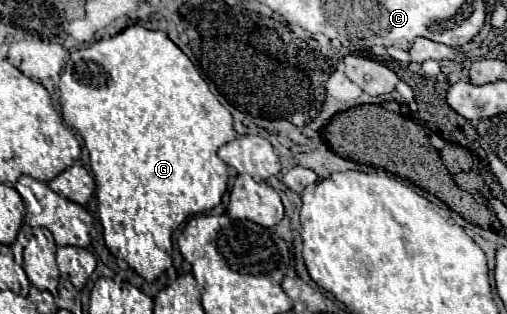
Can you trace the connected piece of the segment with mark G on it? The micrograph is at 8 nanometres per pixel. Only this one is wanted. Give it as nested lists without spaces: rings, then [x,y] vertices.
[[[138,24],[124,28],[122,32],[118,32],[112,38],[102,38],[84,50],[72,52],[64,72],[60,76],[58,90],[60,90],[62,118],[64,118],[66,126],[76,130],[82,136],[88,152],[90,152],[91,173],[96,185],[95,195],[98,198],[98,216],[100,216],[100,222],[104,228],[104,242],[114,256],[126,260],[144,280],[154,282],[164,270],[168,270],[172,266],[170,252],[173,251],[172,235],[174,230],[184,220],[188,220],[190,216],[210,212],[212,208],[216,208],[220,204],[226,188],[228,188],[228,172],[226,172],[228,166],[218,158],[216,152],[220,146],[224,146],[226,142],[230,142],[238,136],[234,126],[232,126],[232,114],[216,100],[216,96],[208,90],[208,84],[202,80],[202,76],[198,74],[198,70],[194,68],[190,58],[168,38],[166,32],[148,30],[148,28],[138,26]]]

